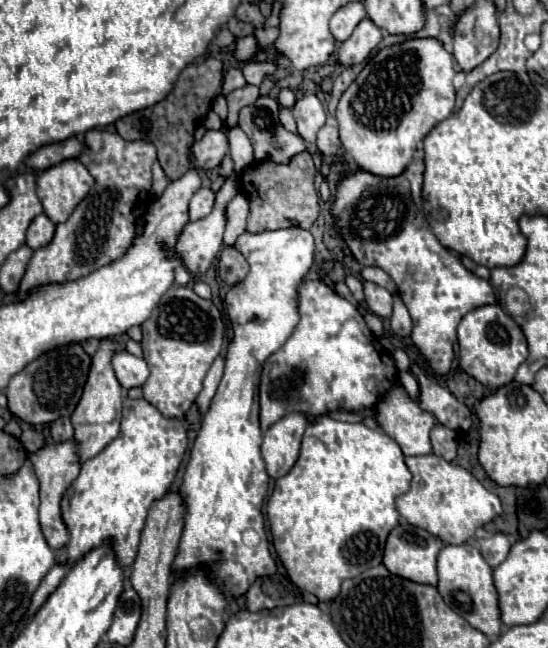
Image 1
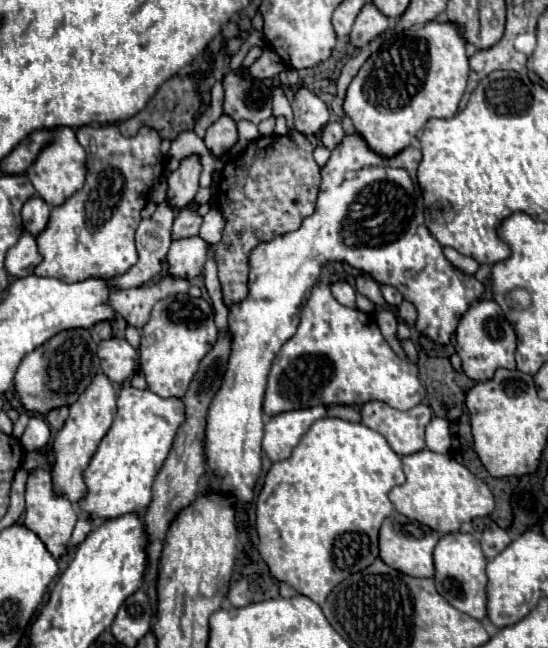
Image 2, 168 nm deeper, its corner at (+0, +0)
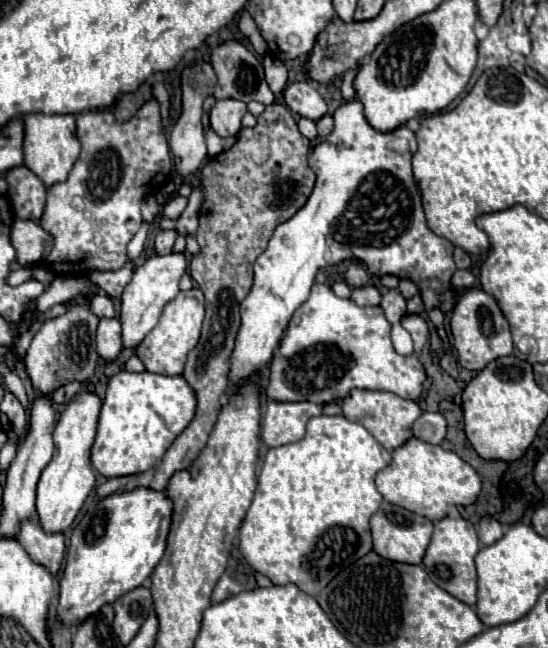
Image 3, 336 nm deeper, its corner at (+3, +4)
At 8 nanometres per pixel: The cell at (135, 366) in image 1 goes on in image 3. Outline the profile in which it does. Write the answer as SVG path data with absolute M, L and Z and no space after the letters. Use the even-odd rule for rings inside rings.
M99 319L97 329L97 353L107 361L115 361L123 351L121 343L121 323L119 319Z

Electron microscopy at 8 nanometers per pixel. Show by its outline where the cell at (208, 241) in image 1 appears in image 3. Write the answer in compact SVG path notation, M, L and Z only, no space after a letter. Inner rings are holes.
M169 253L169 255L155 255L149 257L143 265L139 265L133 271L131 281L123 289L121 295L121 311L119 311L119 321L123 325L123 347L125 349L135 349L145 335L157 325L163 307L177 297L179 291L179 279L187 269L187 259L183 253Z

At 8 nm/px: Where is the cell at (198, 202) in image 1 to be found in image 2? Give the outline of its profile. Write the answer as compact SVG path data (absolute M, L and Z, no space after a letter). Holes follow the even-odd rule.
M188 205L188 207L182 209L182 211L176 215L176 219L174 219L172 239L196 235L196 233L200 231L200 225L202 225L202 215L198 213L198 205Z

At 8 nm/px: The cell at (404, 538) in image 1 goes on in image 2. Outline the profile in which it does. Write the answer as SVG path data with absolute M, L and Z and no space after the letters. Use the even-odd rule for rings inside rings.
M392 513L380 529L380 559L396 571L402 571L410 577L434 577L434 561L432 551L440 539L440 533L432 531L430 527L410 521L402 513Z

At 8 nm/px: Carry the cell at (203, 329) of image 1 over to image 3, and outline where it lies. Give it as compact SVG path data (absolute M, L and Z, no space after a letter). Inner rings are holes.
M193 287L189 291L179 291L179 295L165 305L163 315L161 315L159 323L155 325L155 329L135 349L139 359L145 363L145 369L153 371L153 373L163 373L163 375L179 375L183 371L187 353L199 341L203 315L205 315L205 307L203 307L201 289Z

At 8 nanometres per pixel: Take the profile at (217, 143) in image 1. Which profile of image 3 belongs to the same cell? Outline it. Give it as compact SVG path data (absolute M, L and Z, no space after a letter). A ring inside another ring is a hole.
M221 99L213 105L209 121L219 137L235 137L241 129L241 119L247 113L247 103L239 99Z

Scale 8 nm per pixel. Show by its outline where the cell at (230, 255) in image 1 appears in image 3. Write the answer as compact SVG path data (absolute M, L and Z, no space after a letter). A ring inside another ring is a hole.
M271 103L257 117L255 127L243 127L237 141L219 155L209 157L201 169L203 203L195 235L199 253L193 255L189 271L205 295L205 321L201 339L187 355L183 371L197 393L197 413L155 469L151 487L157 487L157 491L167 487L175 471L189 467L205 447L217 421L229 389L229 357L239 331L239 305L253 285L253 261L265 251L273 229L305 205L315 185L315 173L307 165L307 151L309 139L299 133L293 113L281 103Z

